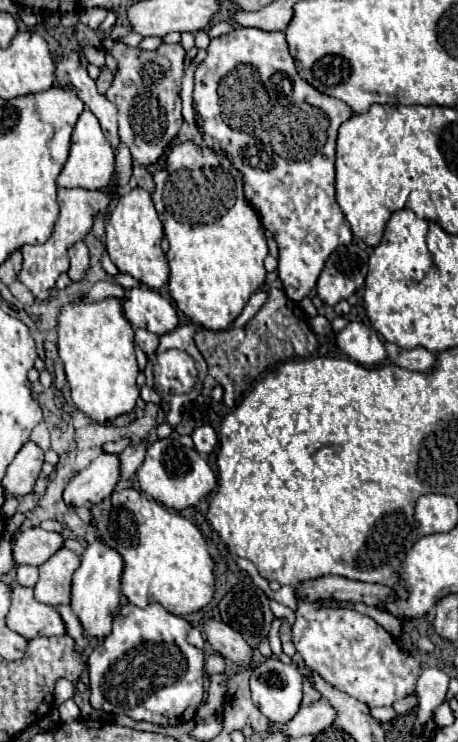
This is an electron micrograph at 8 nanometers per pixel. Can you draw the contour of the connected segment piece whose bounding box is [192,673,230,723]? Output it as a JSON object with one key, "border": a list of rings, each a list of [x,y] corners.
{"border":[[[218,673],[210,677],[210,687],[208,687],[208,701],[204,707],[200,707],[200,711],[196,712],[193,723],[205,721],[206,717],[214,715],[214,713],[222,712],[224,705],[224,693],[226,693],[226,683],[228,683],[228,675],[226,673]]]}

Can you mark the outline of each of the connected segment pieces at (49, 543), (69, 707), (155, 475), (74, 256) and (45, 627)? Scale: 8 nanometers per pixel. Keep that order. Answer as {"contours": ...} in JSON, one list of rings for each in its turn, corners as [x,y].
{"contours":[[[[30,527],[20,531],[12,543],[12,555],[16,565],[42,565],[62,547],[62,535]]],[[[72,699],[60,703],[58,705],[58,713],[60,713],[60,721],[64,721],[64,723],[72,723],[72,721],[80,719],[80,709]]],[[[174,437],[158,439],[148,447],[146,459],[136,471],[136,479],[146,495],[160,501],[168,509],[176,509],[176,511],[198,505],[202,497],[206,497],[210,491],[216,489],[216,475],[212,473],[206,459],[202,459],[202,455],[196,449],[182,445]]],[[[84,241],[74,243],[68,249],[68,257],[70,257],[70,269],[68,269],[68,277],[72,281],[78,281],[84,277],[84,271],[88,269],[88,247]]],[[[14,587],[12,605],[6,615],[6,625],[22,635],[24,639],[34,639],[40,635],[64,635],[66,627],[54,607],[38,603],[32,589]]]]}

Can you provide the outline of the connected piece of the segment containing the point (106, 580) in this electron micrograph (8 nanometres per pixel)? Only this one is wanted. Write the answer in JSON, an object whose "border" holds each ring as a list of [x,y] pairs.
{"border":[[[94,541],[86,547],[82,555],[82,565],[74,573],[72,579],[72,601],[70,607],[74,615],[80,619],[86,637],[106,637],[110,635],[112,617],[120,607],[120,575],[122,575],[122,557],[106,547],[100,541]]]}

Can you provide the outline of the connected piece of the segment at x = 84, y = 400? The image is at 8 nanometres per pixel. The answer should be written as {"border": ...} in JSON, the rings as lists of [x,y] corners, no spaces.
{"border":[[[108,297],[86,303],[72,301],[58,317],[58,355],[64,363],[74,405],[98,423],[130,413],[140,397],[136,385],[138,365],[134,355],[134,329],[124,317],[122,299]]]}

